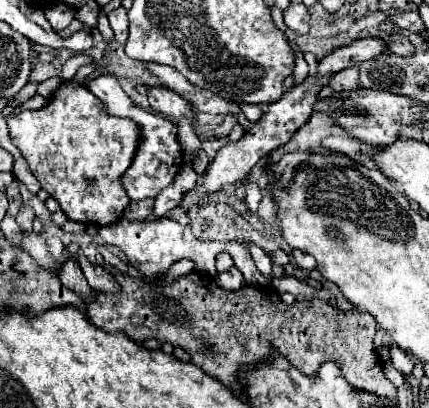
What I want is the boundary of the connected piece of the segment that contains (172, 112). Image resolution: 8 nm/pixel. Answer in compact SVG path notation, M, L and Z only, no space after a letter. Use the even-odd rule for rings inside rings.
M165 86L147 88L147 96L149 96L149 104L155 114L161 114L173 120L179 120L181 116L187 116L191 120L195 118L195 112L189 108L189 104L179 94L175 94L173 90Z

